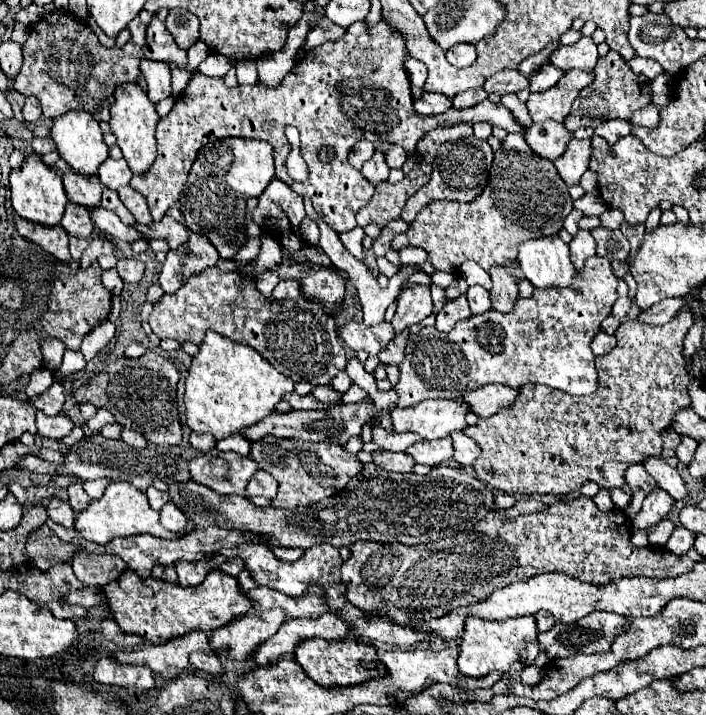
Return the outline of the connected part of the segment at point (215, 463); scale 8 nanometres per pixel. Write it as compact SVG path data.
M211 448L209 452L189 460L189 472L191 480L219 494L243 494L247 480L257 472L257 464L249 456L245 458L235 452Z

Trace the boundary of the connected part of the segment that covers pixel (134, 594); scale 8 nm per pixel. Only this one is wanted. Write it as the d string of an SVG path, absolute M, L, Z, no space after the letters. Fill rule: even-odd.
M221 570L211 572L203 584L183 588L155 578L139 578L135 572L123 572L123 576L103 588L107 602L113 610L113 618L119 628L127 634L139 634L153 644L165 644L167 640L179 638L193 630L211 632L233 618L243 616L253 608L253 602L241 592L237 578L227 576Z

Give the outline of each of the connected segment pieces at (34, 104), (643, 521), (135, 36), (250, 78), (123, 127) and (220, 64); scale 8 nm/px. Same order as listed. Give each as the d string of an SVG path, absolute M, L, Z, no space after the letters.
M33 96L25 100L25 106L23 106L23 118L25 118L29 124L39 122L39 118L41 118L41 104L39 104L39 100L35 100Z
M657 488L643 500L643 506L641 506L639 514L635 516L633 524L637 530L647 530L647 528L659 524L669 514L671 508L673 508L673 502L671 502L669 494L665 494L661 488Z
M139 18L131 20L129 30L131 30L131 42L135 42L135 44L145 44L145 24L141 24Z
M241 60L235 64L239 84L255 84L257 82L257 68L253 60Z
M121 84L115 90L115 102L111 104L111 132L117 136L117 144L123 150L123 158L127 160L133 174L143 176L155 156L157 156L157 140L155 140L155 128L159 122L159 114L155 110L155 104L147 98L147 94L141 90L139 84Z
M209 54L197 68L197 72L205 74L205 76L224 77L225 74L233 67L233 63L227 57L215 56Z

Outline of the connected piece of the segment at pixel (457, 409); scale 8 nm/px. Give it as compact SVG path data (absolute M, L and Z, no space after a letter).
M423 400L411 408L393 408L393 430L415 432L425 440L441 440L455 430L463 430L467 404L457 400Z

